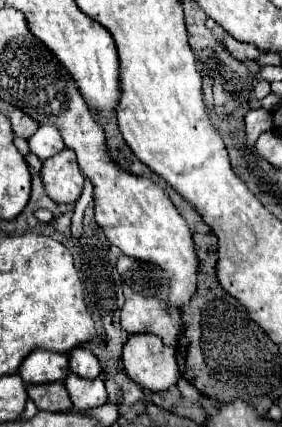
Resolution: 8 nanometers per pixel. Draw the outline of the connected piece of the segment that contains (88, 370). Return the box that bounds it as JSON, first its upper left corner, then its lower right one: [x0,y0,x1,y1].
[69,348,101,378]

